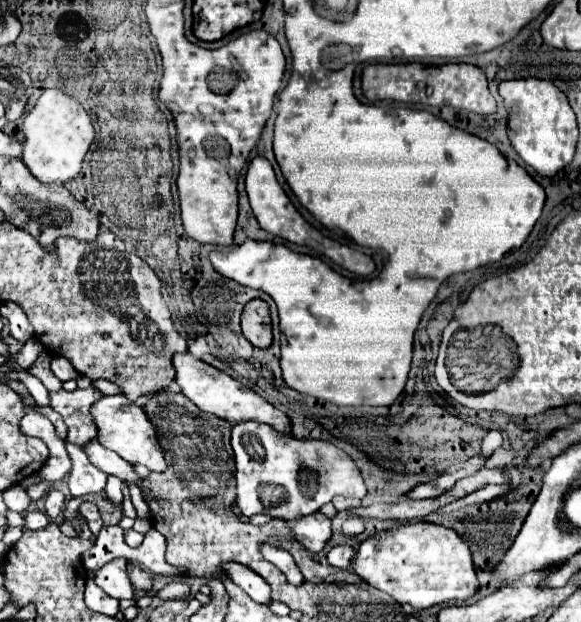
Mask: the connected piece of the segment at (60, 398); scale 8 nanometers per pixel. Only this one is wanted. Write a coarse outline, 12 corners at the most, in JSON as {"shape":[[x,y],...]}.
{"shape":[[92,387],[50,391],[50,407],[68,425],[68,443],[84,449],[96,437]]}

